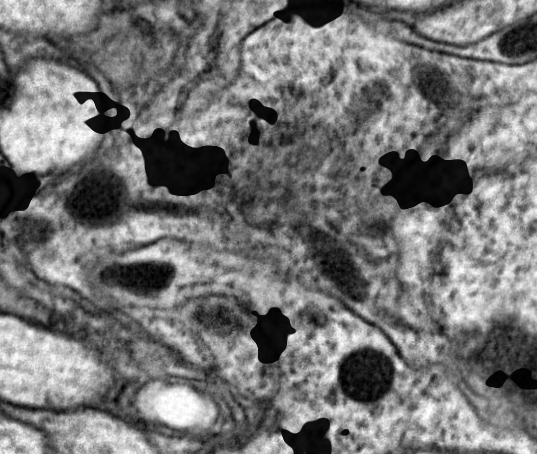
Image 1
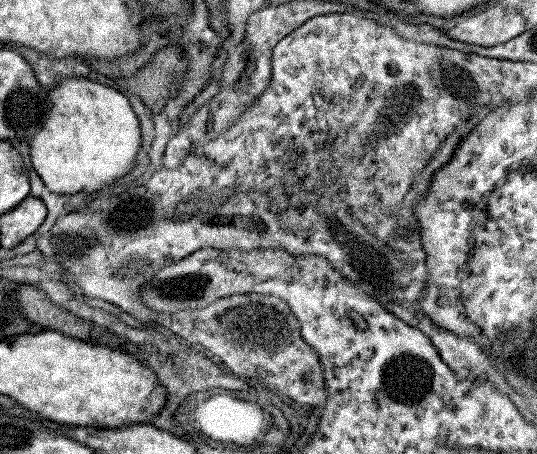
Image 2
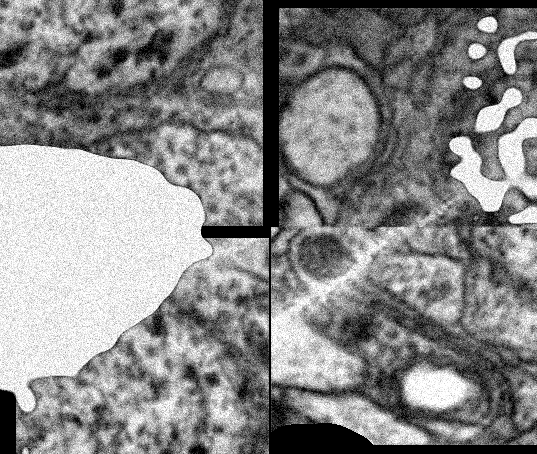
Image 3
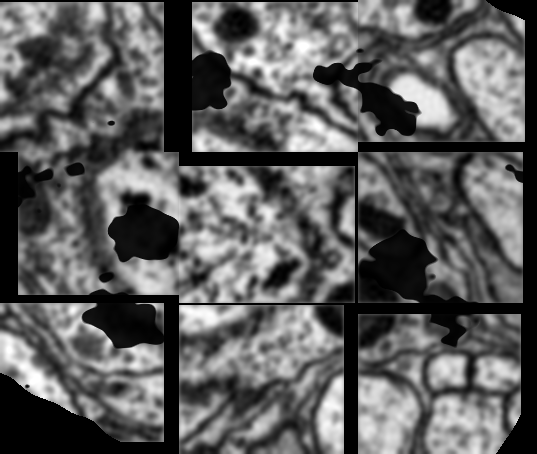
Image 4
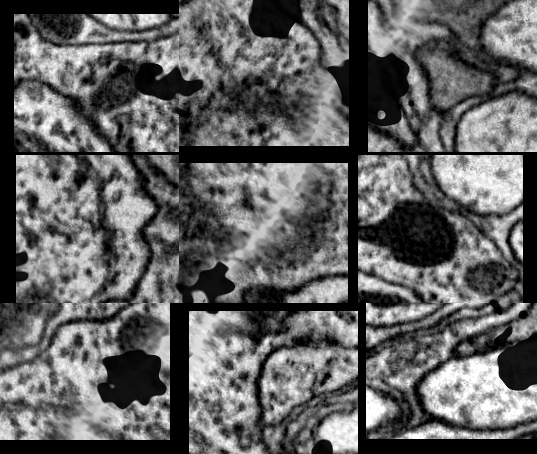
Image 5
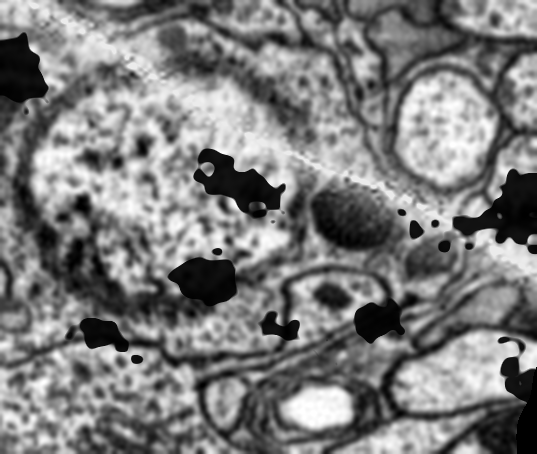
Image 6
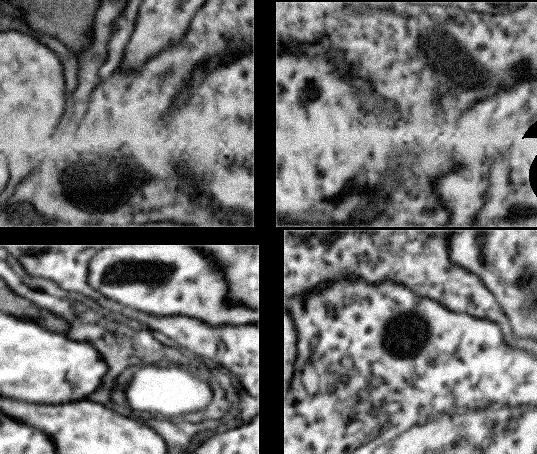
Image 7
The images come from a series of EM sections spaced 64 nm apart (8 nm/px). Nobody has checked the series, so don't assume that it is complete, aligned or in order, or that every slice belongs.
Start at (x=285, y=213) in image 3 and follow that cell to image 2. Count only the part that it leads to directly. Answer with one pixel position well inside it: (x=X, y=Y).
(x=15, y=226)

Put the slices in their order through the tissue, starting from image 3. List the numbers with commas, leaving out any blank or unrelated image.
3, 6, 4, 7, 5, 1, 2

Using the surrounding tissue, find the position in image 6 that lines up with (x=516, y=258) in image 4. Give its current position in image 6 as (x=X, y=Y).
(x=470, y=336)

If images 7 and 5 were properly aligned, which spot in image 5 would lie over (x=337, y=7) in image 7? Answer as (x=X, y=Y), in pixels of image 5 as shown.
(x=202, y=27)

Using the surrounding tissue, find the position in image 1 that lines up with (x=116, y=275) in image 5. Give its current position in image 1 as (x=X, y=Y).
(x=432, y=297)

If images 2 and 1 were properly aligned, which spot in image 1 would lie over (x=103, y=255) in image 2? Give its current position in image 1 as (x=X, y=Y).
(x=66, y=240)

